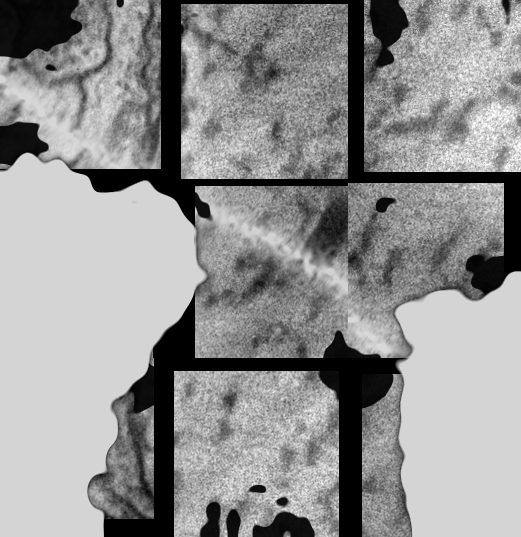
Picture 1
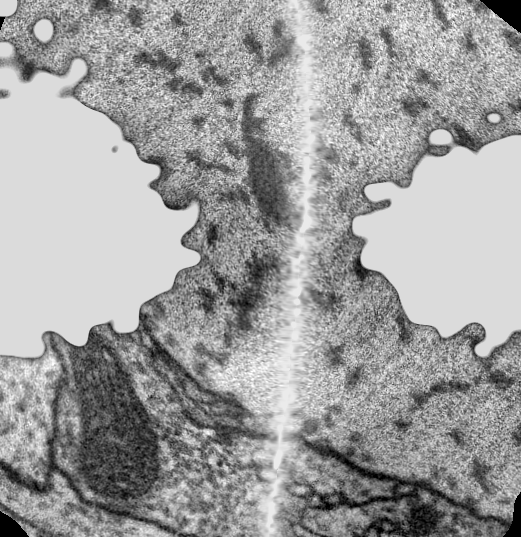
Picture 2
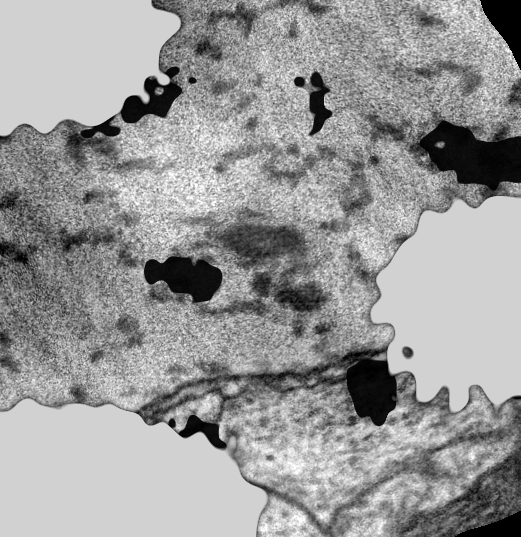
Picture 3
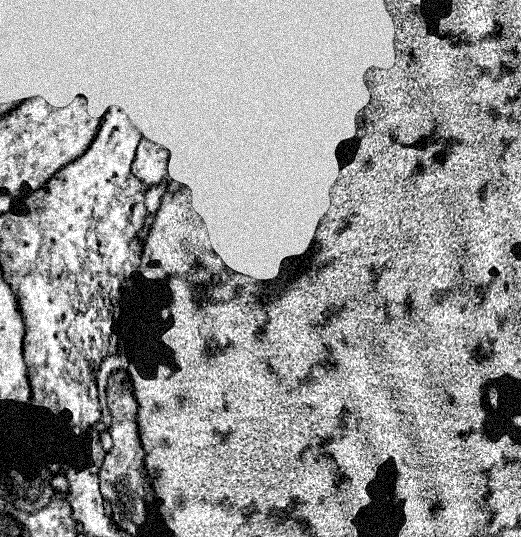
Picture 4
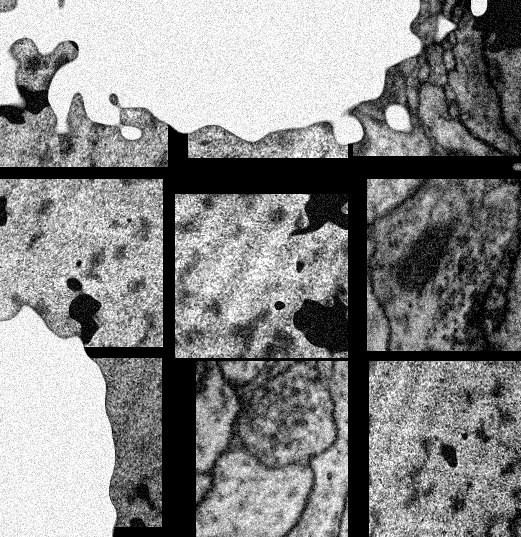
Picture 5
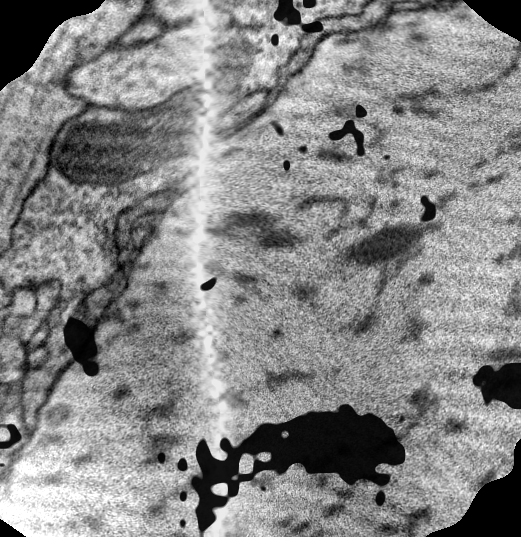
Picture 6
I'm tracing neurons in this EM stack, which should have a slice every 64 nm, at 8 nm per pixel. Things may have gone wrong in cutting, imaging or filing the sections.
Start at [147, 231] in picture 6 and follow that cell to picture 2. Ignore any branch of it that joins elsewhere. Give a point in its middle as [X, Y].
[196, 393]

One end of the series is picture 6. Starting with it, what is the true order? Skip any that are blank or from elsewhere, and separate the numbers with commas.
6, 2, 1, 5, 4, 3

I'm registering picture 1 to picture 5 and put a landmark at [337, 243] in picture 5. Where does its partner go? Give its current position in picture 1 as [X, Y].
[514, 37]

